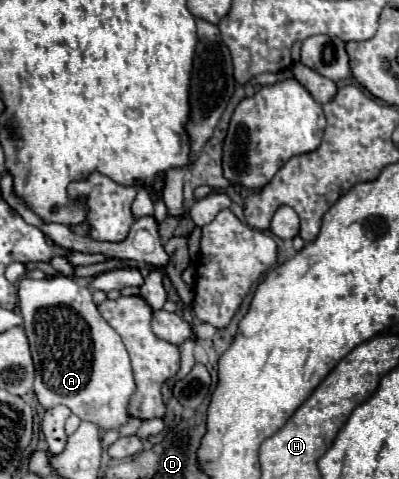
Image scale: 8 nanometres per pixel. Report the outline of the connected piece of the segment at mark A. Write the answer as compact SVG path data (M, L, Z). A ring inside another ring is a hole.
M24 275L18 281L18 307L24 319L22 327L28 337L36 367L34 393L40 405L44 409L50 409L54 405L66 405L74 415L96 423L100 429L116 429L124 425L130 419L130 415L126 413L126 405L136 387L128 351L120 335L98 313L88 285L74 277L64 277L64 275L52 279L48 277L30 279Z

